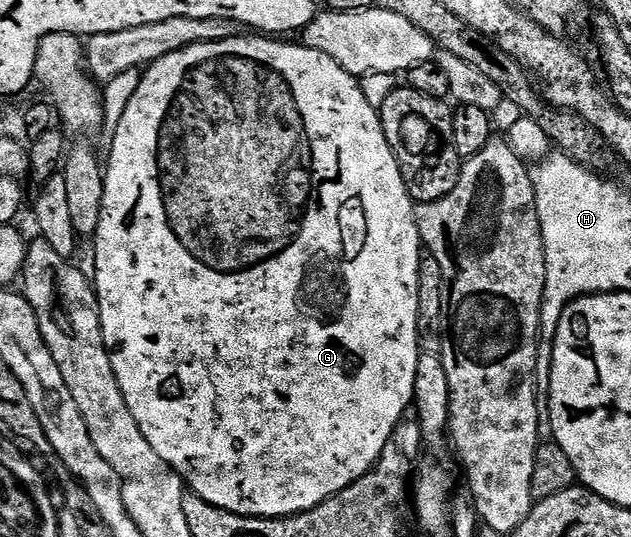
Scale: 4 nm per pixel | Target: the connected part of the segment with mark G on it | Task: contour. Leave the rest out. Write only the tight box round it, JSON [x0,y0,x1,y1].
[91,36,423,518]

